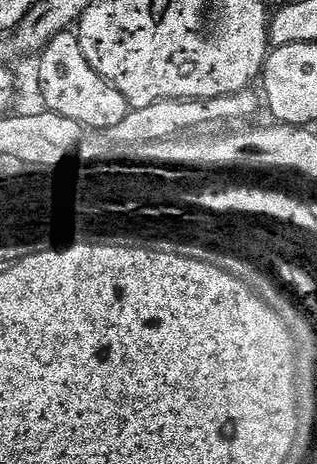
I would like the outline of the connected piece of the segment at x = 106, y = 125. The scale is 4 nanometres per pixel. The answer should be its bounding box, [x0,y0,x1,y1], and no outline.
[38,30,131,133]

